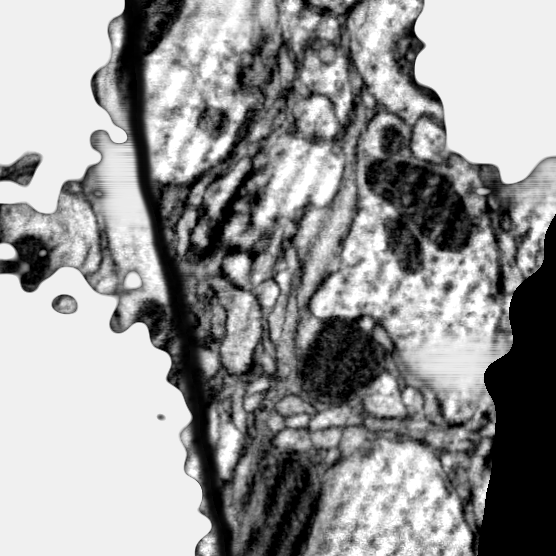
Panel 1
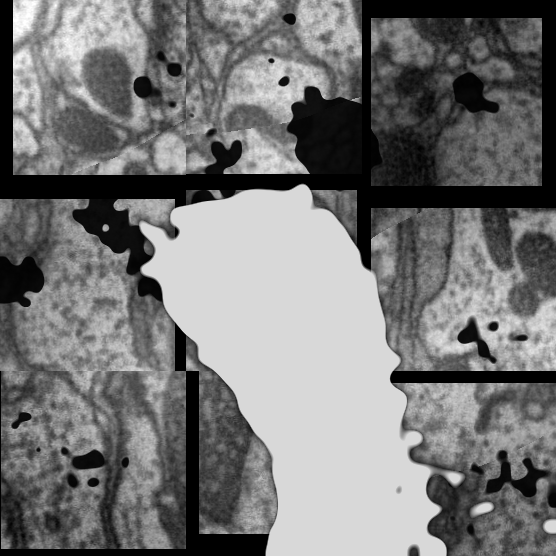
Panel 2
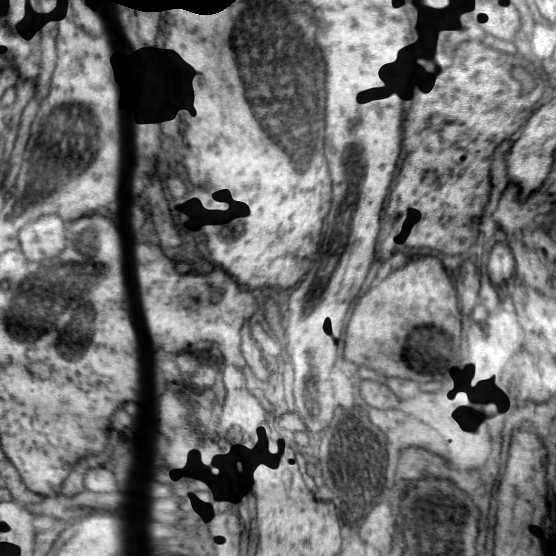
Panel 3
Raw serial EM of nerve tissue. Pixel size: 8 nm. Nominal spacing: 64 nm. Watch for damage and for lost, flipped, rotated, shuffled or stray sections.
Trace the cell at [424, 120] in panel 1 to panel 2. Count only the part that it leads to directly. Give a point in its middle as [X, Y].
[173, 157]

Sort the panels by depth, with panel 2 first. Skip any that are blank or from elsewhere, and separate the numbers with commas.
2, 3, 1

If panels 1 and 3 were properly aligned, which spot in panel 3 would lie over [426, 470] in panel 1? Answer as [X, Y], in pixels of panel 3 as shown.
[83, 543]

